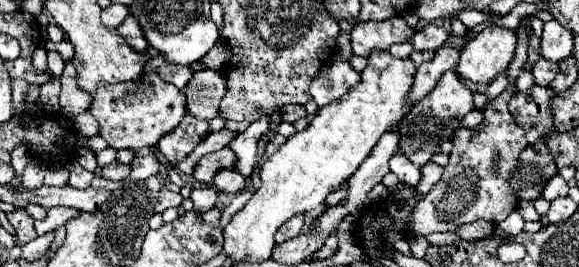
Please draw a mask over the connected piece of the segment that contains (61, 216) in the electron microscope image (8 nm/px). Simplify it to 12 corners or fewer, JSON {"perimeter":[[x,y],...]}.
{"perimeter":[[63,206],[51,208],[47,218],[35,222],[35,230],[43,236],[81,212]]}

